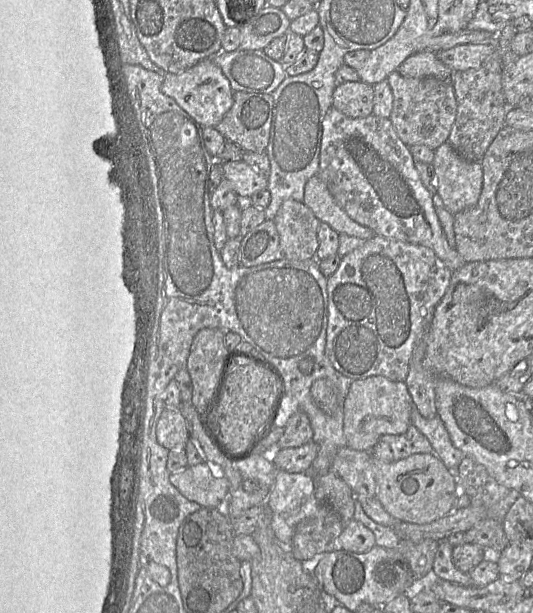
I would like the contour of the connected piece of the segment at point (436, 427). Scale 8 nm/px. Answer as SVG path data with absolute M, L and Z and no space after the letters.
M413 405L411 424L428 439L434 454L457 478L457 471L465 458L465 454L453 445L441 418L437 415L433 419L426 419Z

